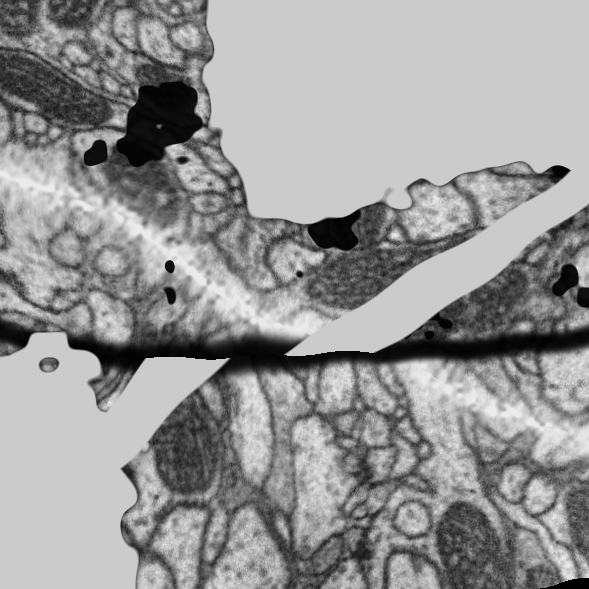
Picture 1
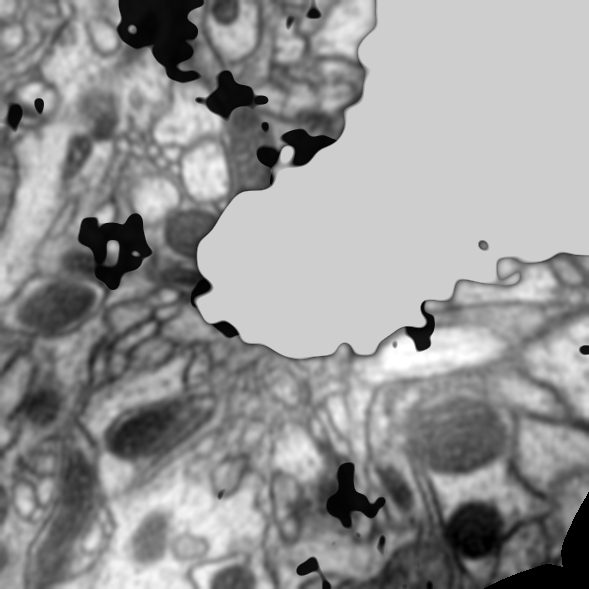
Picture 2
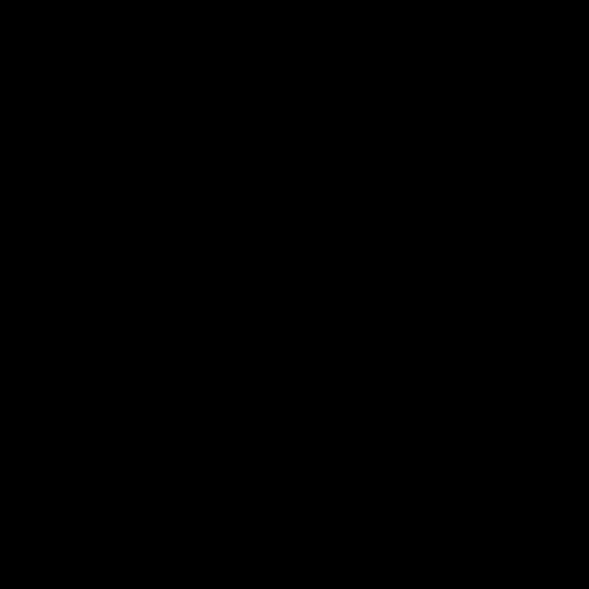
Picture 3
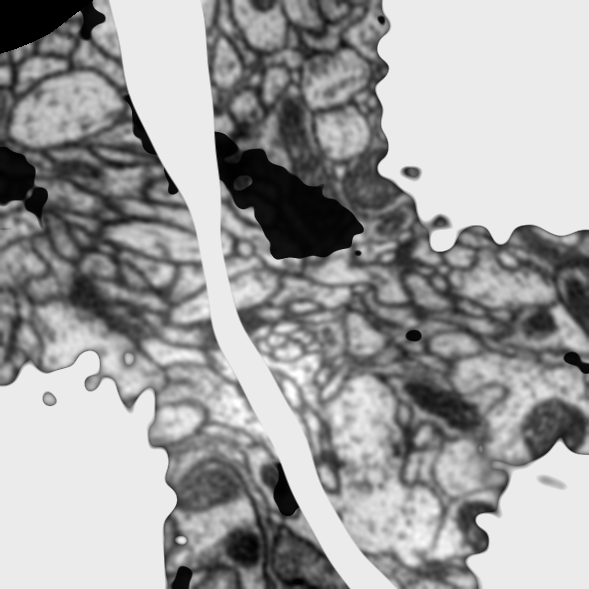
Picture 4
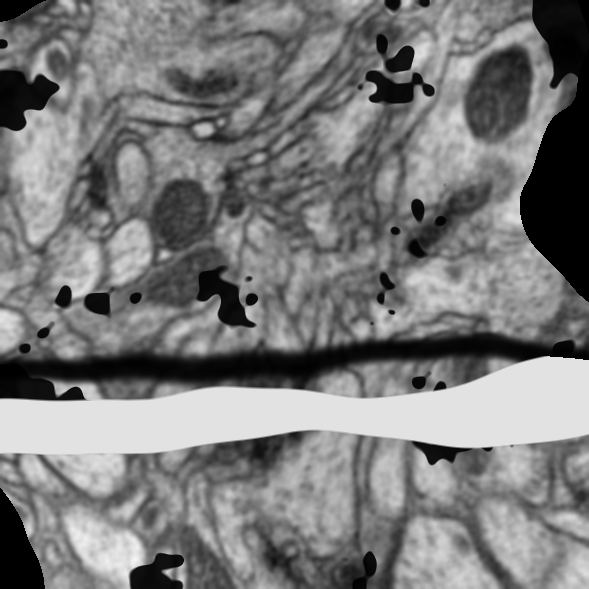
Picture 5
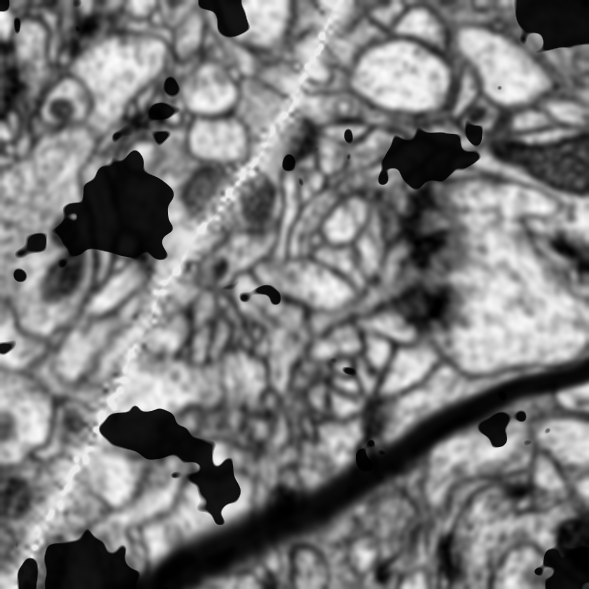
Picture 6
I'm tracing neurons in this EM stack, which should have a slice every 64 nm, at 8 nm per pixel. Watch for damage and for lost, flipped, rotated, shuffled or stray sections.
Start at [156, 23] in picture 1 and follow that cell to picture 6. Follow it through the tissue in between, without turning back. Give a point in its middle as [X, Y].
[81, 344]

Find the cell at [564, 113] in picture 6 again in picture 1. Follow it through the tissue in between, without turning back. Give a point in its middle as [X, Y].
[540, 490]

